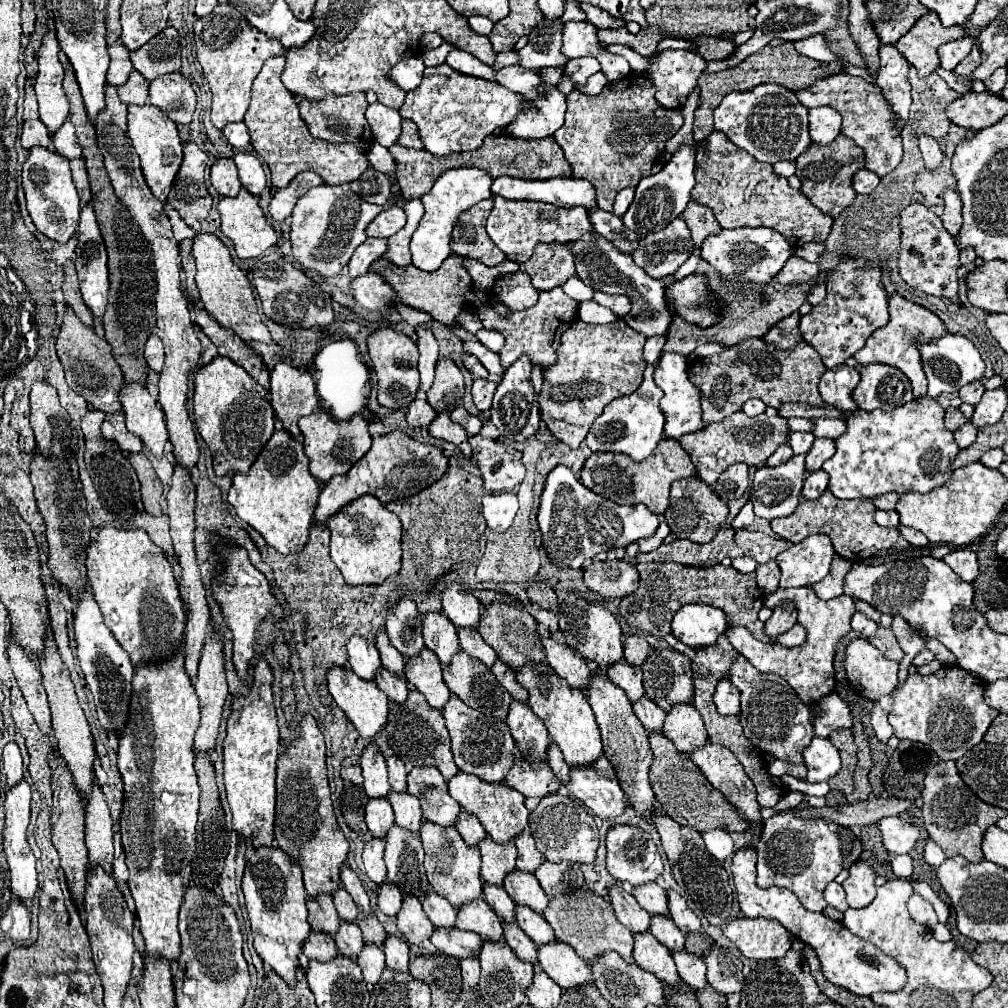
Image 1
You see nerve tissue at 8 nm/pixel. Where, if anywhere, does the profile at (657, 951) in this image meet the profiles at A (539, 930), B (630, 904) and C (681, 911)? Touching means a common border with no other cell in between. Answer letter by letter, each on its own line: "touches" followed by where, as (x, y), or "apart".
A: apart
B: touches (640, 931)
C: apart

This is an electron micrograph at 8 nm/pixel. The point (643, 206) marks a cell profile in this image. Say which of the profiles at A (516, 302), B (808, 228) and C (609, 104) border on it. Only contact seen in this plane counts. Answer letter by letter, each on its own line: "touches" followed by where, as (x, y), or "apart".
A: apart
B: touches (694, 172)
C: touches (641, 179)

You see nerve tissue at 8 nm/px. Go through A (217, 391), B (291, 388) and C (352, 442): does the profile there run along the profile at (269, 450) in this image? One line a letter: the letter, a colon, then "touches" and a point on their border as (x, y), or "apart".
A: touches (256, 457)
B: touches (289, 433)
C: touches (308, 463)

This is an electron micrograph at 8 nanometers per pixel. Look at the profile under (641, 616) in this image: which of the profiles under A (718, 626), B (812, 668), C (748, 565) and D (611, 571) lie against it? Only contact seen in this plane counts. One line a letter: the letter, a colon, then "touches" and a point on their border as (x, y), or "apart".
A: touches (699, 603)
B: touches (750, 633)
C: touches (741, 571)
D: touches (638, 583)

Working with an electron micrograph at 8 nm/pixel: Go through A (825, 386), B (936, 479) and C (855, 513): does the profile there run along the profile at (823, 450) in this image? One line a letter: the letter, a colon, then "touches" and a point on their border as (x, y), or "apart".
A: apart
B: touches (831, 456)
C: apart

